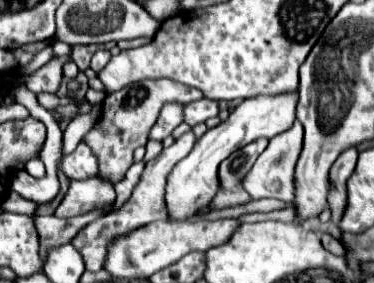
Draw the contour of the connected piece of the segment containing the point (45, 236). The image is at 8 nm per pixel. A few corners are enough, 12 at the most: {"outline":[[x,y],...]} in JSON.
{"outline":[[109,208],[67,218],[37,216],[39,256],[71,242]]}

